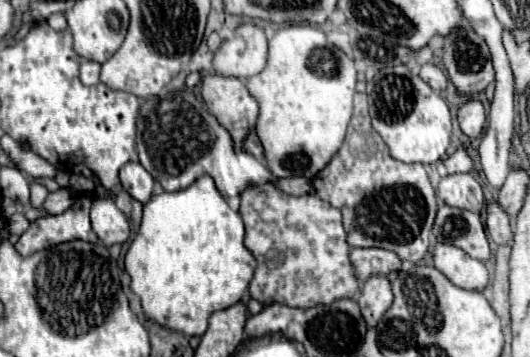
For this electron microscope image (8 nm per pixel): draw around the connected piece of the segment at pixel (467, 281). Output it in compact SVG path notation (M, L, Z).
M450 243L434 245L434 267L462 289L482 291L488 283L488 271L482 261L472 261L468 253Z

